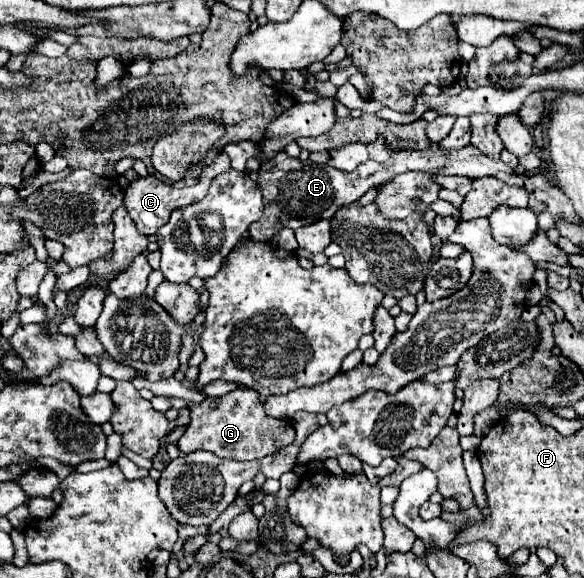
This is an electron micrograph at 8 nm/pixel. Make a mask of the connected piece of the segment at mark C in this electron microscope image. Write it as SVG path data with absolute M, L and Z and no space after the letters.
M219 154L217 160L205 168L203 176L199 178L199 182L195 186L185 186L185 188L175 188L173 184L169 182L163 182L163 180L157 180L153 176L147 176L147 178L139 178L135 182L131 182L131 186L125 190L125 208L131 216L131 220L135 222L137 230L145 236L151 236L151 234L157 234L157 230L161 228L161 224L165 224L165 220L169 220L171 212L175 208L181 208L181 206L189 206L197 200L201 200L205 196L205 192L209 190L209 184L213 182L213 178L221 172L229 170L229 156L227 154Z

